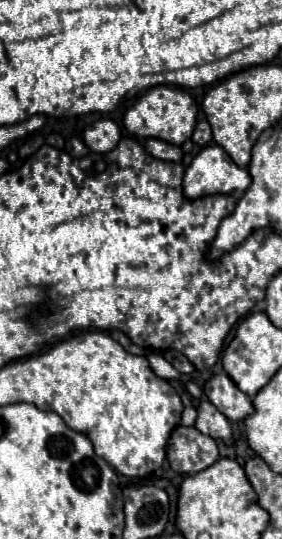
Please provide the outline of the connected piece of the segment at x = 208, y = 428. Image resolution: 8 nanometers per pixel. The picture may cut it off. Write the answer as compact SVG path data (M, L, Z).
M209 400L199 402L195 428L201 434L207 434L207 436L211 436L215 440L225 440L225 442L231 444L231 426L229 426L229 420Z

